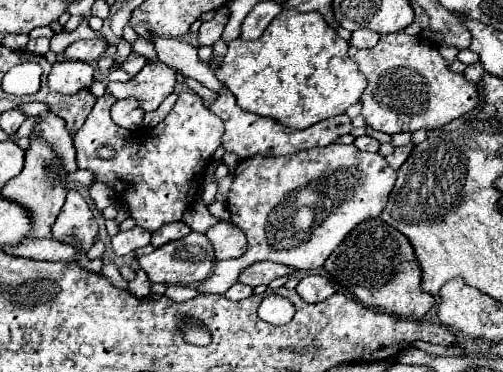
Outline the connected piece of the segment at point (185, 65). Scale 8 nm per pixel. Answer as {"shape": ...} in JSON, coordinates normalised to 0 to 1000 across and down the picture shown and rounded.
{"shape":[[[280,59],[280,70],[264,75],[272,86],[276,102],[288,102],[296,118],[308,124],[312,156],[320,167],[328,167],[332,177],[356,188],[364,204],[376,204],[384,215],[396,215],[404,231],[419,237],[419,242],[435,242],[443,237],[443,226],[431,215],[427,188],[419,188],[412,177],[412,167],[400,167],[392,156],[392,129],[384,129],[380,118],[368,118],[360,108],[344,108],[344,102],[312,102],[296,91],[296,70],[288,70]]]}

